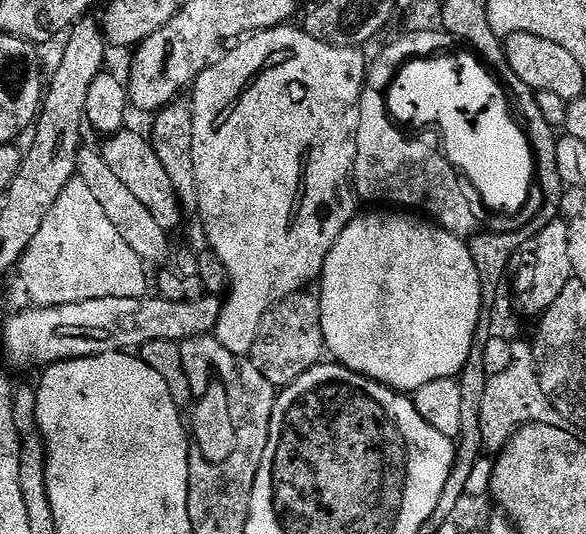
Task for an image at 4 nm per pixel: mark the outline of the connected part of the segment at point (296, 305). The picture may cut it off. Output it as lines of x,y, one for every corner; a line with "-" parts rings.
297,293
286,297
277,307
267,311
254,341
250,356
254,369
258,369
258,373
262,373
262,377
277,389
298,381
302,373
316,366
326,355
320,301
315,294
308,294

